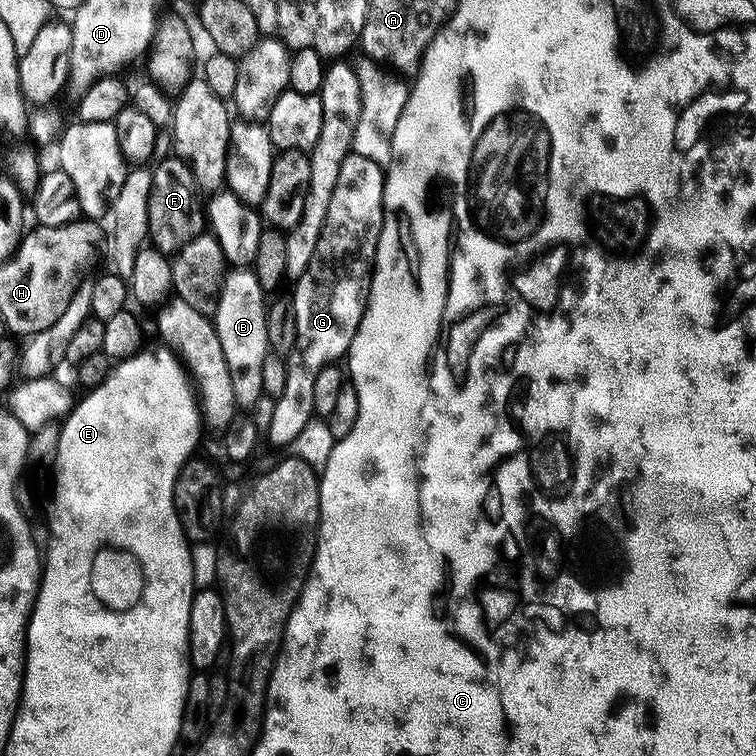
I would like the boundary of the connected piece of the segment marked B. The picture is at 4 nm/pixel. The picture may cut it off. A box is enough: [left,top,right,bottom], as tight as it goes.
[214,270,270,410]

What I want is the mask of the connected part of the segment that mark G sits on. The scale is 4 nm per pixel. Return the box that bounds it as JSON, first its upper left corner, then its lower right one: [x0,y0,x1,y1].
[266,154,385,446]

